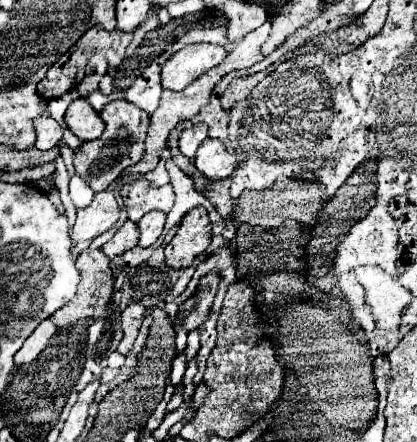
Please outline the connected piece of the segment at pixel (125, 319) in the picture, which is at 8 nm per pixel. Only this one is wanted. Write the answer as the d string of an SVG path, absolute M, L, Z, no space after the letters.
M127 305L121 313L119 313L119 321L121 321L121 329L123 329L123 339L121 343L117 345L117 353L121 355L127 355L135 337L137 337L137 331L141 327L141 321L145 317L147 309L141 307L141 305Z

